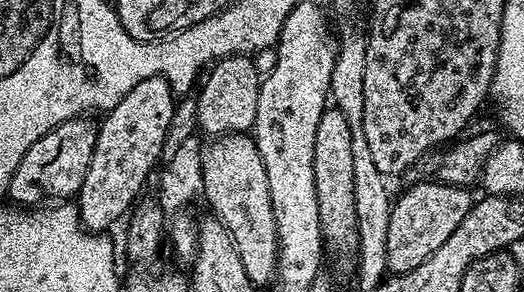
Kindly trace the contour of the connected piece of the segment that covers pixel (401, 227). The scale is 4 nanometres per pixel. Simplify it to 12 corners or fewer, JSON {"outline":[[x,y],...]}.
{"outline":[[430,178],[392,201],[390,273],[427,262],[474,193]]}

